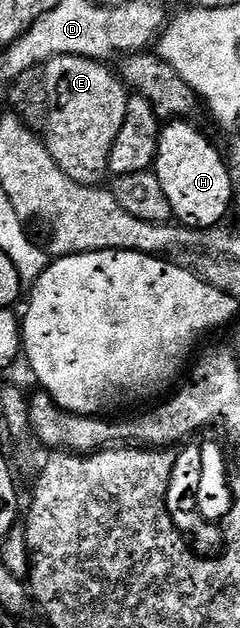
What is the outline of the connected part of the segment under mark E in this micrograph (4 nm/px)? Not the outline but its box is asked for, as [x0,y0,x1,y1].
[42,55,130,187]

